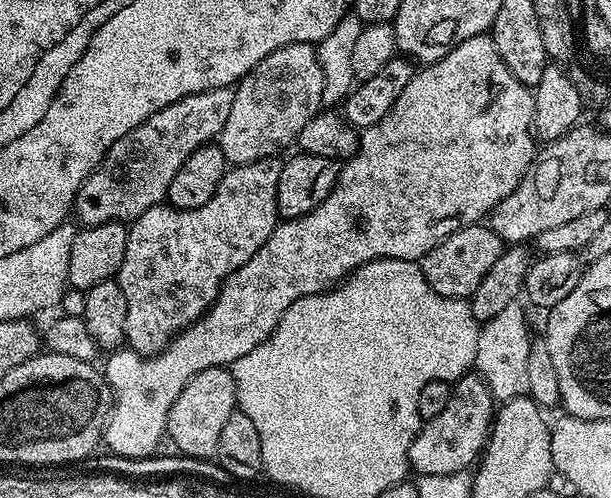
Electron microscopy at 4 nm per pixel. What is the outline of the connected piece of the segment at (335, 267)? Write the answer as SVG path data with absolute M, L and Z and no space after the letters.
M484 35L473 39L465 39L465 43L453 47L453 51L449 51L449 55L445 55L437 63L422 66L415 72L413 79L409 79L405 91L401 91L401 95L397 95L397 103L393 103L393 107L389 107L389 115L385 115L385 119L381 119L381 123L377 123L359 133L359 144L355 147L355 153L342 162L339 178L333 187L333 191L329 191L329 195L320 205L313 207L313 211L309 211L300 217L289 217L280 220L273 231L273 235L269 235L269 239L257 251L257 255L253 255L253 259L249 259L249 263L245 263L245 267L233 271L233 275L229 275L223 281L223 286L219 288L219 298L211 304L211 308L199 320L179 333L167 344L167 348L162 349L154 357L142 357L139 353L134 353L130 347L120 347L108 356L111 358L107 361L105 376L107 384L111 386L113 398L111 415L107 418L106 429L103 430L103 441L105 445L111 448L108 450L116 457L152 456L158 450L155 448L162 441L165 441L169 411L173 407L177 395L181 395L185 383L189 383L189 379L193 379L193 375L197 375L209 367L214 365L230 367L237 359L241 359L241 355L249 355L249 351L253 351L253 347L260 345L272 333L279 320L285 315L285 311L289 311L289 307L293 307L293 303L297 299L314 293L326 293L328 289L338 285L343 278L348 277L356 269L370 261L392 257L402 261L418 262L429 251L433 251L433 247L437 242L453 235L453 231L457 231L466 225L482 222L491 210L497 207L497 203L501 203L501 199L505 199L505 195L509 195L523 182L523 177L527 174L527 170L531 168L537 156L537 148L535 149L537 141L533 136L534 124L534 92L528 86L522 85L517 79L513 79L513 71L509 71L509 67L505 67L505 63L501 59L501 55L497 55L497 47L492 43L490 36Z

